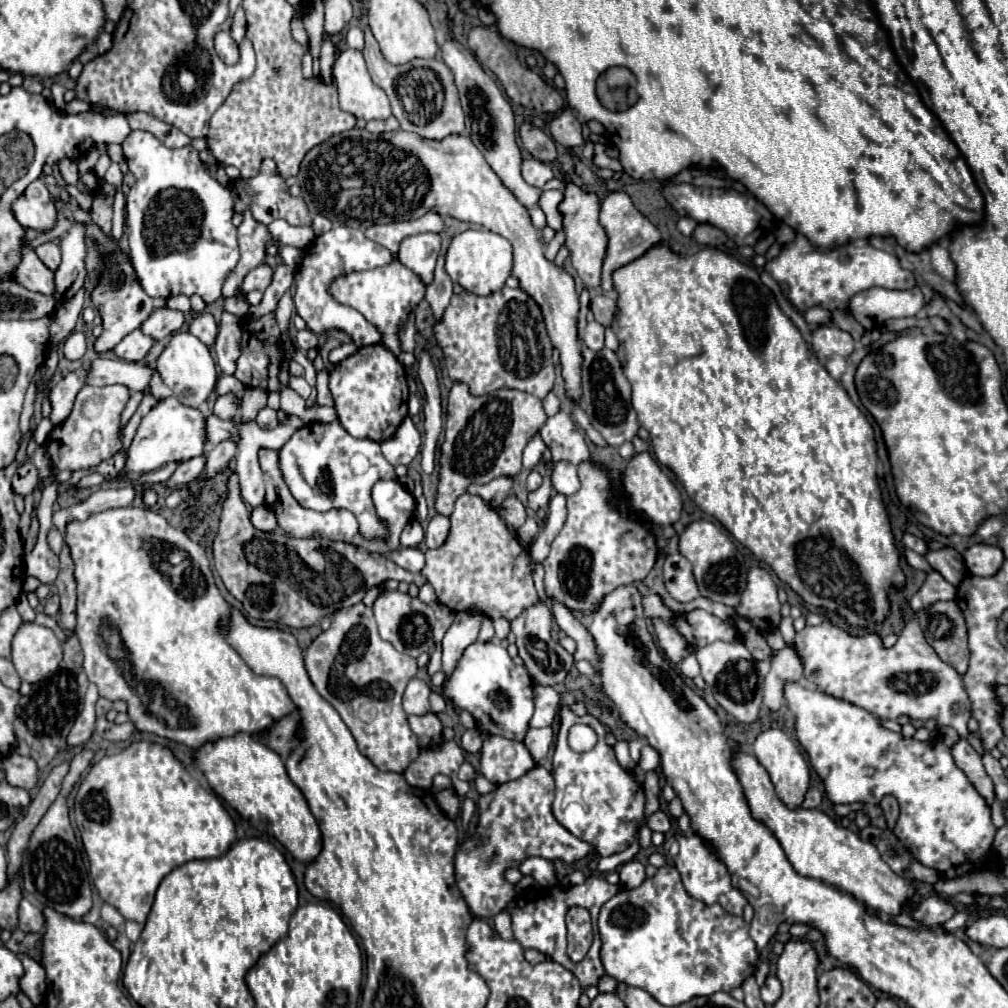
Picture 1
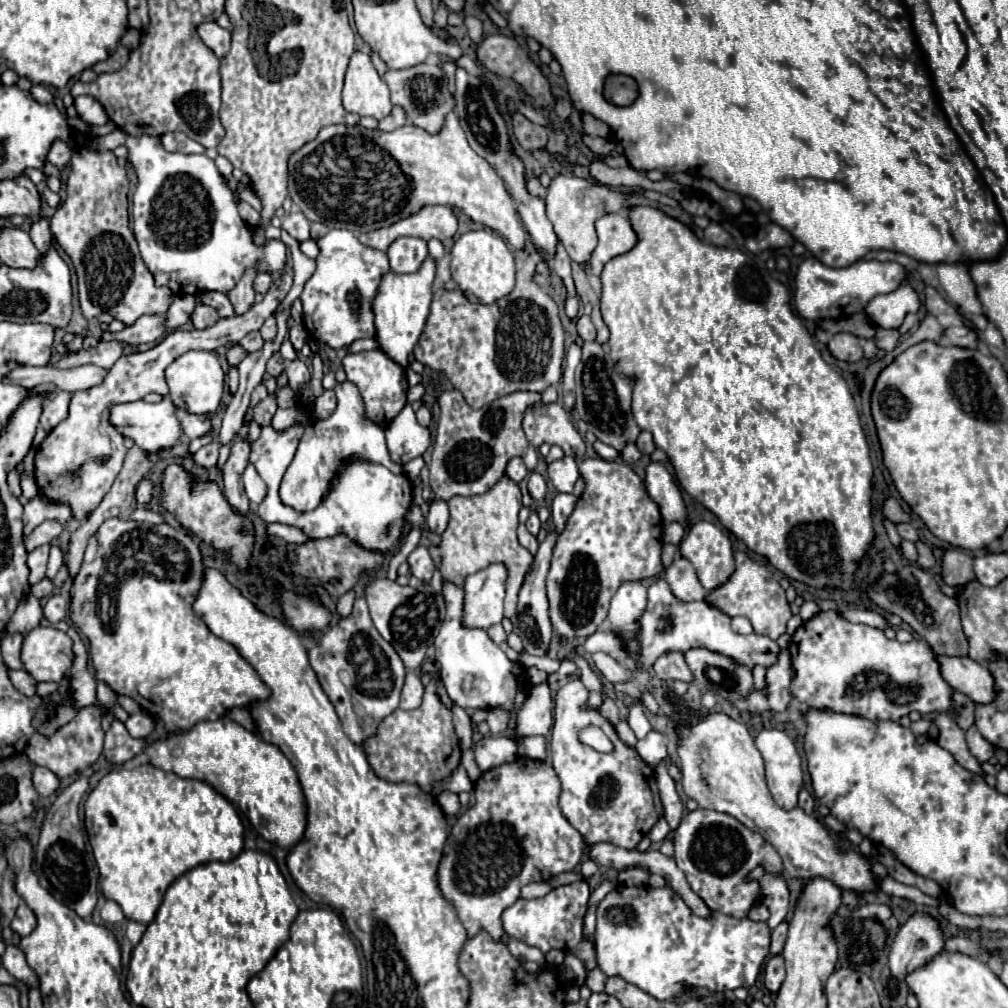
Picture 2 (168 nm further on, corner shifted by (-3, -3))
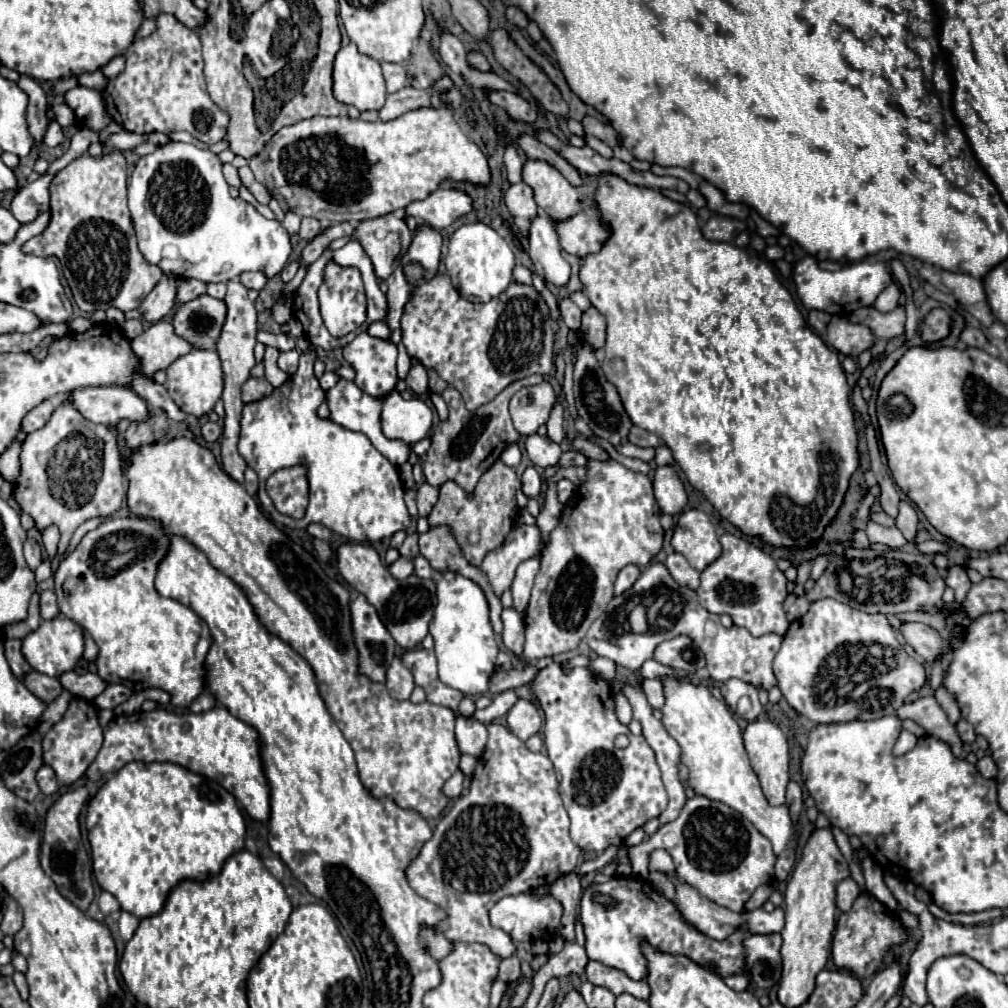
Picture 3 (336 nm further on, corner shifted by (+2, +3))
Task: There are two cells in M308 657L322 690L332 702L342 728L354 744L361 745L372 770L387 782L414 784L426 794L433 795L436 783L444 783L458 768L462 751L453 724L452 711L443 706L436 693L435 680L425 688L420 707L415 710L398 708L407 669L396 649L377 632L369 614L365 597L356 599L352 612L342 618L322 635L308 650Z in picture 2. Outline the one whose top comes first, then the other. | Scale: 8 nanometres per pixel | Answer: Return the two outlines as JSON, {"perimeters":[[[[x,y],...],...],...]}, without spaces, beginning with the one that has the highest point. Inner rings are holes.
{"perimeters":[[[[365,597],[356,599],[352,612],[347,618],[342,618],[333,626],[329,626],[326,633],[308,650],[308,657],[322,690],[336,709],[345,734],[354,744],[362,745],[369,736],[376,734],[378,724],[382,722],[382,719],[398,708],[408,670],[405,669],[402,659],[392,644],[389,644],[377,632],[372,623]]],[[[435,680],[425,688],[420,707],[415,710],[396,708],[382,719],[376,734],[364,740],[361,748],[376,776],[387,782],[414,784],[431,795],[436,783],[446,784],[462,757],[452,711],[440,702]]]]}

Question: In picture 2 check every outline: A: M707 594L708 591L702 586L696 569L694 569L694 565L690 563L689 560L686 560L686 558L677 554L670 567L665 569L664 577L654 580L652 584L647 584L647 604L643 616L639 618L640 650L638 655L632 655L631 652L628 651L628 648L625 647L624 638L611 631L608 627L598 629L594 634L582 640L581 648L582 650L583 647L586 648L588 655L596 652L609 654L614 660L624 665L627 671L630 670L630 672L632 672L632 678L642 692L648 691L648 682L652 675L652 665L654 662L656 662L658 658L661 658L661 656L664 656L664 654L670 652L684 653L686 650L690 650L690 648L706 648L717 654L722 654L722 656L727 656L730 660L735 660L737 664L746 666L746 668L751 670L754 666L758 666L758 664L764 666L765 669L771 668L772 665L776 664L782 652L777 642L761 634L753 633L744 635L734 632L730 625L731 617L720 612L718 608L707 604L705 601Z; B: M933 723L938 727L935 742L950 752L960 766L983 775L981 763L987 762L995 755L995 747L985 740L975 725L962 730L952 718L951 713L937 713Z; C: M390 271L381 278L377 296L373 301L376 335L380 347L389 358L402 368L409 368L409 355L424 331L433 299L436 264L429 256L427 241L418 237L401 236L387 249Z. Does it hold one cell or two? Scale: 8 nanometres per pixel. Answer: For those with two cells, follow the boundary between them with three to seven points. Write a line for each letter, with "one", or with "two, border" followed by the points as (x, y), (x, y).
A: two, border (664, 576), (671, 591), (679, 599), (684, 601), (704, 600)
B: two, border (965, 731), (964, 739), (967, 747), (980, 763)
C: two, border (428, 254), (415, 271), (401, 274), (390, 271)

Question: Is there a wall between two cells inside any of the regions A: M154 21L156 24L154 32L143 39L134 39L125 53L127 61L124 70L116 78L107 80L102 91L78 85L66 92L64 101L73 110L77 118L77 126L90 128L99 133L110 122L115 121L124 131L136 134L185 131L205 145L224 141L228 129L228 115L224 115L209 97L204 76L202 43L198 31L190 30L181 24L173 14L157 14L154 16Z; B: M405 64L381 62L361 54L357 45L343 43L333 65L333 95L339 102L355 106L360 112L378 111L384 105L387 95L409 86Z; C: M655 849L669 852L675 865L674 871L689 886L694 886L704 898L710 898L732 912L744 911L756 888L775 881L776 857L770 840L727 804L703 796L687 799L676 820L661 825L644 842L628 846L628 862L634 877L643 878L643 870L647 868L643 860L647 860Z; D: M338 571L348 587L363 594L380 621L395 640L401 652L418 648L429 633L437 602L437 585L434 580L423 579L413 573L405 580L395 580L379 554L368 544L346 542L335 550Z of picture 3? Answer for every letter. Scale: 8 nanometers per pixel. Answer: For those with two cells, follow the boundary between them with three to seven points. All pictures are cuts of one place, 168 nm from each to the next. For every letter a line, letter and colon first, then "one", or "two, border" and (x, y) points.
A: two, border (101, 91), (105, 111), (112, 120)
B: two, border (380, 63), (381, 75), (385, 83), (385, 90), (388, 93)
C: one
D: one

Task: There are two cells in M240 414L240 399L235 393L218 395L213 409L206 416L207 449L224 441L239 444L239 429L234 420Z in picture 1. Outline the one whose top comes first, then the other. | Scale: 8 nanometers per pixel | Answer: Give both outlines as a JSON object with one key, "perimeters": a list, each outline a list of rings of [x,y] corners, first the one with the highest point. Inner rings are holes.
{"perimeters":[[[[235,393],[218,395],[210,412],[223,421],[234,421],[240,414],[240,399]]],[[[211,412],[206,416],[206,436],[207,449],[214,449],[218,443],[224,441],[239,444],[240,440],[239,429],[235,426],[234,421],[223,421]]]]}

